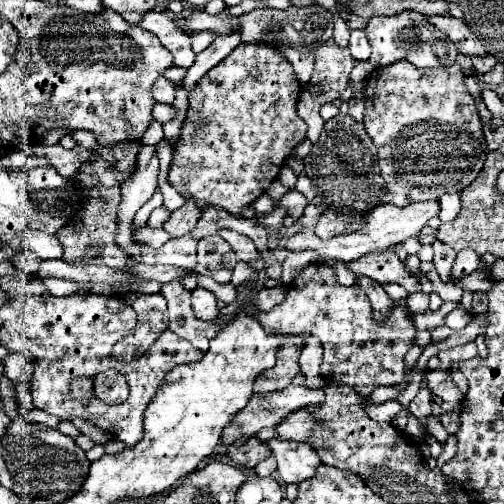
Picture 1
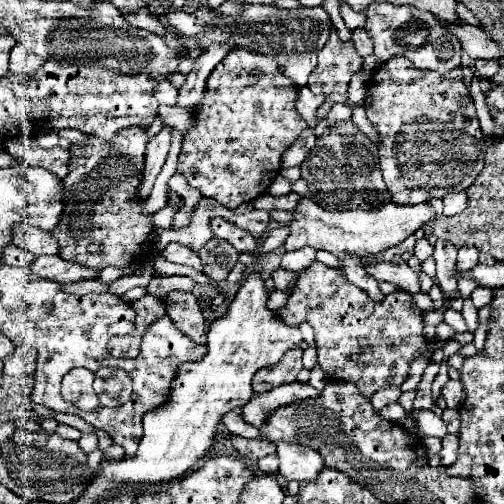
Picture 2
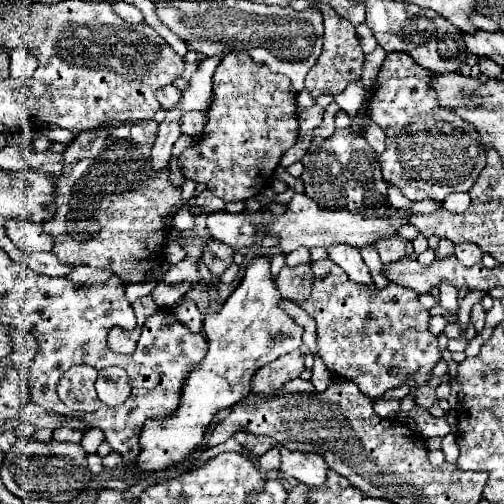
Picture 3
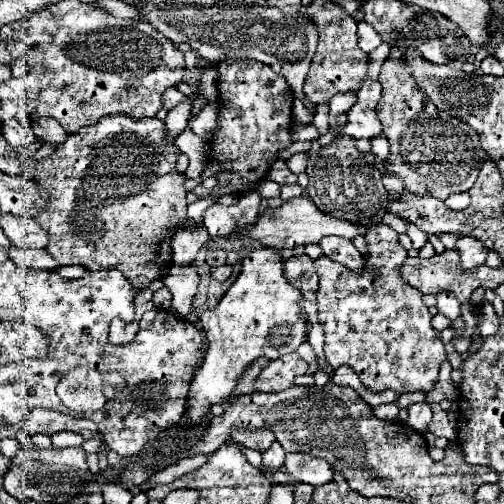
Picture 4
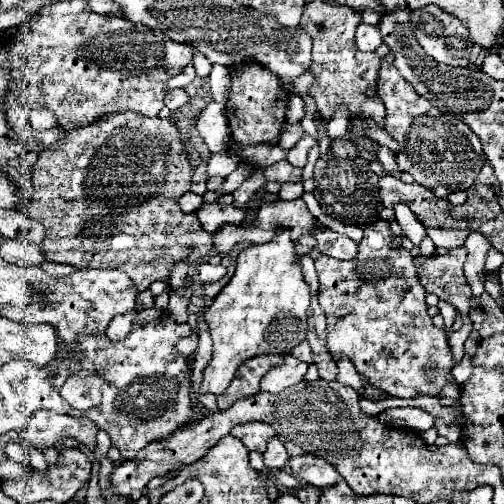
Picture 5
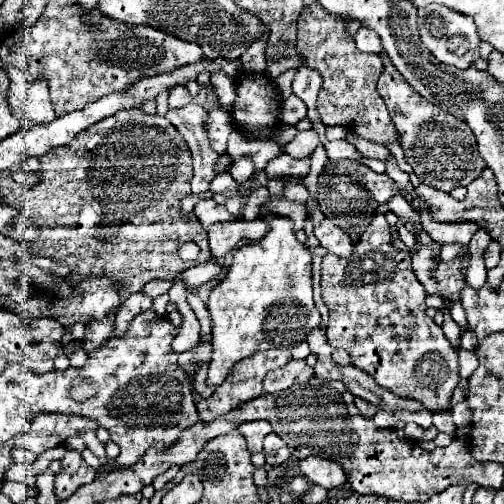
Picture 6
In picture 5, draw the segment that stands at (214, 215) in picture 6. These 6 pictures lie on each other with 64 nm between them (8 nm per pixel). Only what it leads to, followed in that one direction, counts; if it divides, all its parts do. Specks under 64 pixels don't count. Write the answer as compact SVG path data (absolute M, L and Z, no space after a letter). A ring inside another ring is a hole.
M218 202L214 204L206 204L206 206L200 206L198 208L198 220L202 224L202 228L208 232L208 234L214 234L218 228L226 226L226 224L246 224L246 218L248 218L248 206L220 206Z

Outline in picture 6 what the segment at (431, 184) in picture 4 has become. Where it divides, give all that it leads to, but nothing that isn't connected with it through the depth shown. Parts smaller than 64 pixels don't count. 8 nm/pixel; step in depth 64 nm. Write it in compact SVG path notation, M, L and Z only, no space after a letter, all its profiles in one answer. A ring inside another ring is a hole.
M382 52L380 58L386 68L378 78L378 92L388 106L392 124L396 126L396 132L400 136L404 158L412 166L414 174L422 178L422 182L426 182L428 186L438 188L442 192L450 192L452 188L458 188L458 186L468 186L472 180L480 176L480 172L486 166L468 124L444 110L438 110L434 104L424 100L400 76L400 72L396 72L386 52Z

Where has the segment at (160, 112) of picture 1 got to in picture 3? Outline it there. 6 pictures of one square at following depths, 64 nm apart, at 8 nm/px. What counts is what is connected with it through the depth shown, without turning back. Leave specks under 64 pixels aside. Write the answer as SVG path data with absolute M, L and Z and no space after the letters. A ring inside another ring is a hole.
M186 112L182 118L180 118L180 128L182 128L182 134L188 134L188 136L198 136L204 128L204 122L206 120L206 112Z

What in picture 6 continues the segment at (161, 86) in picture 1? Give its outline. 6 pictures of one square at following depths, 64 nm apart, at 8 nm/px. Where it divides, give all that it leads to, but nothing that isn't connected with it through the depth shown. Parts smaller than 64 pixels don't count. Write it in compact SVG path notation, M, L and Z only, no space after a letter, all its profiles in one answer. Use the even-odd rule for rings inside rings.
M176 86L176 88L172 88L170 98L168 98L168 106L170 106L170 108L182 108L182 106L186 106L186 104L190 104L190 102L192 102L192 96L190 96L190 92L186 90L186 86Z

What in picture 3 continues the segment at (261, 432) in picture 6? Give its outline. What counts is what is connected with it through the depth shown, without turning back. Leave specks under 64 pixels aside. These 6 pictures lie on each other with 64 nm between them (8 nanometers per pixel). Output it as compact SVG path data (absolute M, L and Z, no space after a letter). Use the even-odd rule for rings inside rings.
M236 432L232 436L242 448L246 448L252 456L262 456L266 454L270 448L278 446L276 440L272 440L270 436L256 436L256 434L246 434L246 432Z

